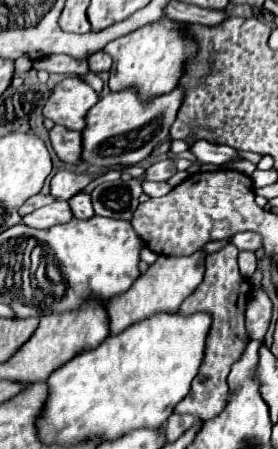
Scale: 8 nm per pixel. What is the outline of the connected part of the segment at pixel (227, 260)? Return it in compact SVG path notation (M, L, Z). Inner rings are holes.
M229 243L221 251L207 255L207 271L201 281L201 285L195 289L193 295L189 295L183 305L181 313L191 315L197 311L209 311L213 315L213 325L207 335L207 349L205 349L205 361L199 369L199 375L193 381L191 393L177 403L175 413L189 413L199 417L201 421L215 419L227 405L227 375L231 371L231 365L239 361L243 355L249 335L245 331L245 307L249 301L251 285L245 281L245 277L239 273L237 267L237 251L235 245ZM205 379L205 381L203 381Z

